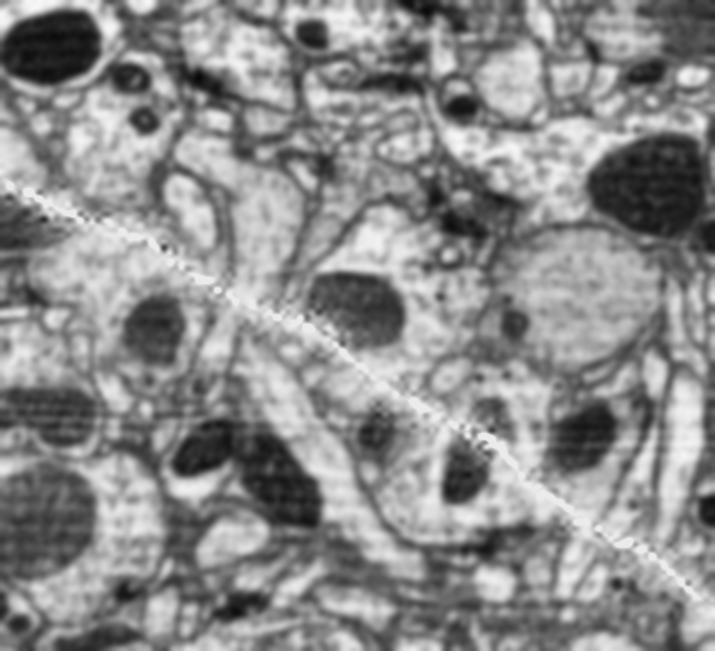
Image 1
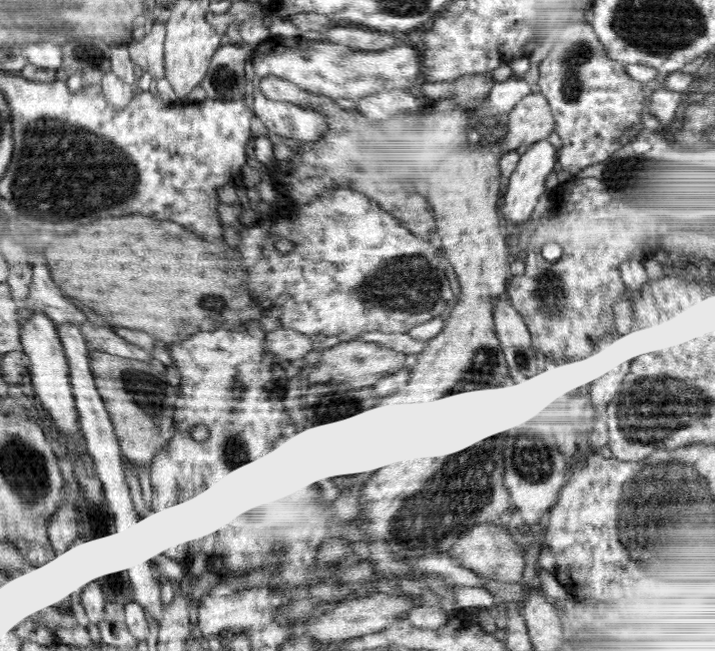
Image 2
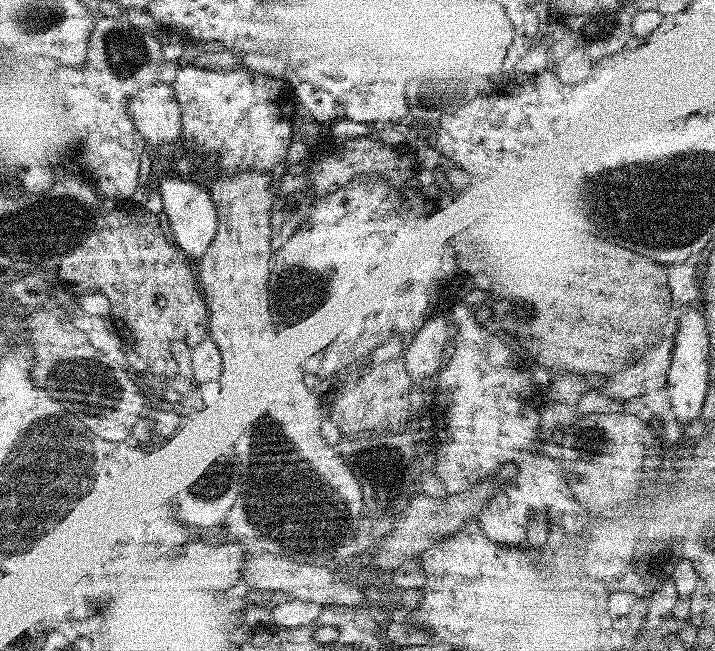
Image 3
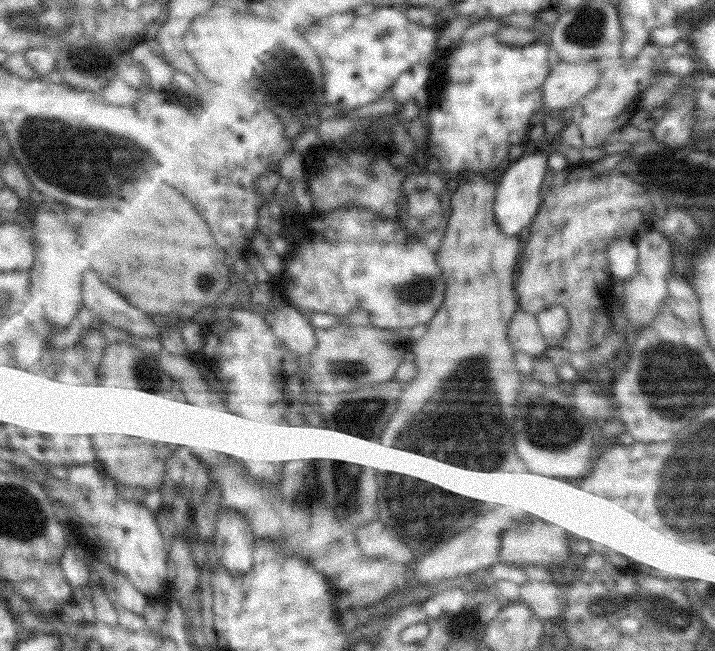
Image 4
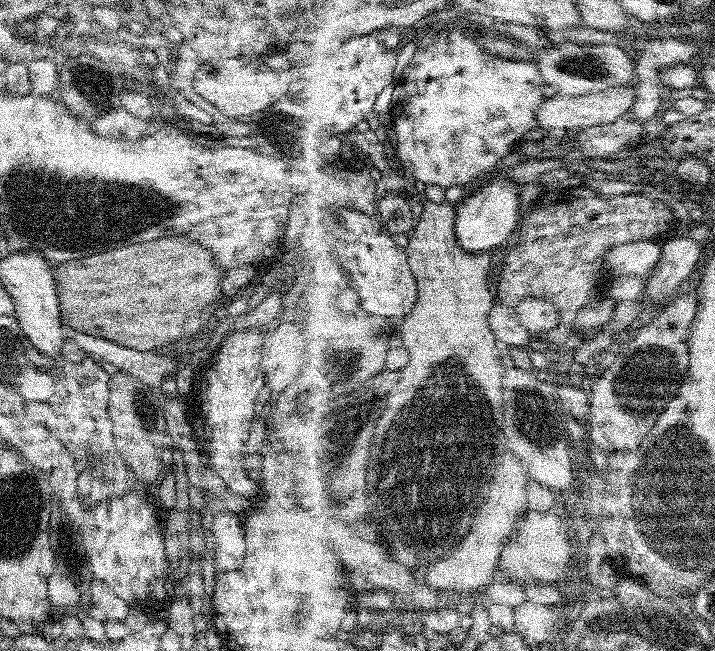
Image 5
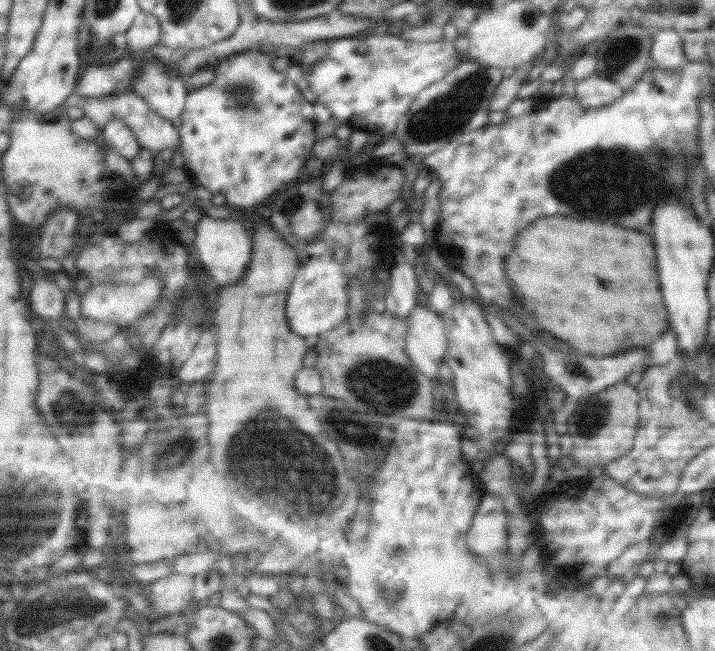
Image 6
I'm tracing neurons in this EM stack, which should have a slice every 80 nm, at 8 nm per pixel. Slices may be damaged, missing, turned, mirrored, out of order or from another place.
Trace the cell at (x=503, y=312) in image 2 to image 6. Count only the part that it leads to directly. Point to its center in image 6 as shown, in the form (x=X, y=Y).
(x=201, y=362)

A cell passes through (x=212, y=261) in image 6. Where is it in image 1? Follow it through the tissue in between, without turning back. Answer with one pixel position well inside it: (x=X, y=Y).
(x=184, y=196)

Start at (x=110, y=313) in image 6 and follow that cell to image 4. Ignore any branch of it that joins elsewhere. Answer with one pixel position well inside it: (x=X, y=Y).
(x=622, y=257)

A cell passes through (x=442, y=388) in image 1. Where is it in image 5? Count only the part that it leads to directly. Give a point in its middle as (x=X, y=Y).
(x=281, y=352)

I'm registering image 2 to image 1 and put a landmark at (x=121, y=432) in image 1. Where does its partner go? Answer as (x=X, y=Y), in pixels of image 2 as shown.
(x=596, y=437)

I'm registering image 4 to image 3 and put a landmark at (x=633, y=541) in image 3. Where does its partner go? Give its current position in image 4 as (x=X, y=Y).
(x=112, y=530)

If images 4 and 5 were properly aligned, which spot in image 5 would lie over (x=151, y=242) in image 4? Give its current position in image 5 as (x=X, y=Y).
(x=130, y=293)

